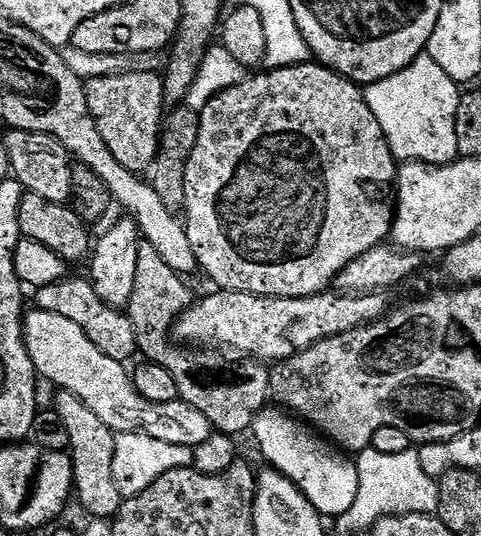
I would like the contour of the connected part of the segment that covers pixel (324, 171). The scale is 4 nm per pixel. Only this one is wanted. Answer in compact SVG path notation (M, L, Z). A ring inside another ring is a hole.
M310 60L302 62L299 66L278 66L276 68L266 69L264 72L257 72L254 76L247 76L239 84L235 84L231 88L221 91L215 95L202 110L201 123L199 124L199 140L195 144L195 152L191 152L191 160L187 160L187 176L185 177L185 213L183 221L185 231L191 240L191 248L195 248L195 260L198 267L214 282L214 287L223 290L234 290L235 292L243 292L244 294L258 294L264 298L306 298L312 294L320 294L330 289L331 283L336 279L337 273L343 268L347 268L347 264L351 264L351 260L355 260L359 256L363 256L363 252L367 252L371 248L382 245L390 237L393 228L393 211L394 203L391 199L395 194L397 184L397 172L399 162L393 157L391 148L384 138L383 128L379 126L379 121L375 118L375 113L371 112L371 108L367 104L362 87L358 83L352 82L349 78L345 78L342 74L337 74L334 70L328 70L327 67L318 64L316 61Z

